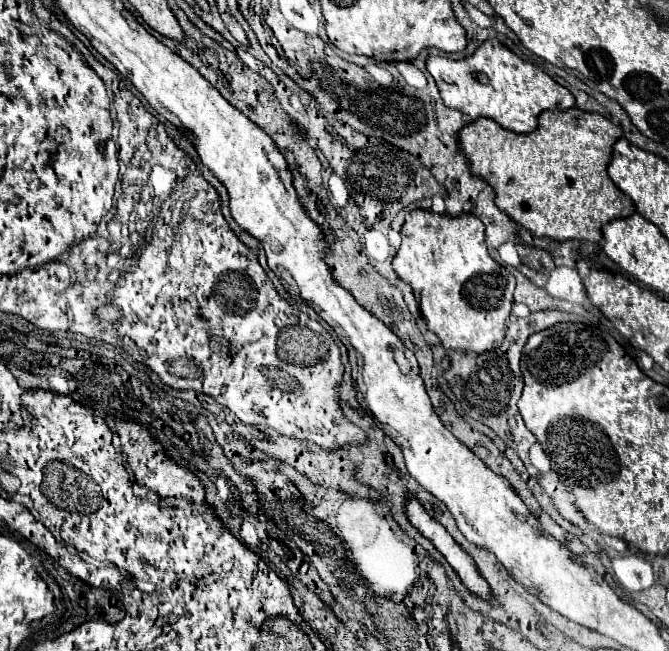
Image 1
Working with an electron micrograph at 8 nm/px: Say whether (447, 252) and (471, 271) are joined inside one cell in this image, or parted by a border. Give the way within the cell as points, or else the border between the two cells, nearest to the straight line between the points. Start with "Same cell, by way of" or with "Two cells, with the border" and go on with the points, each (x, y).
Same cell, by way of (470, 271)

